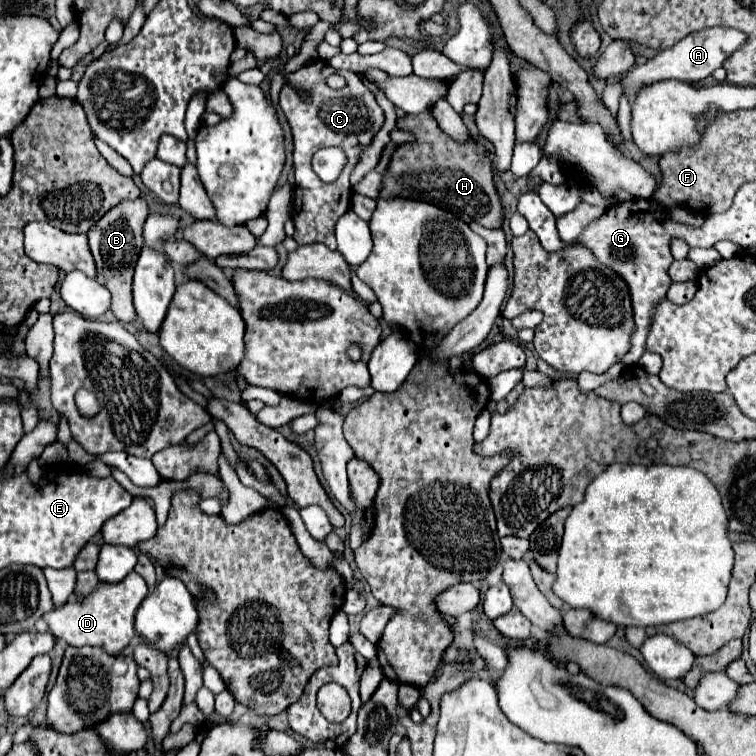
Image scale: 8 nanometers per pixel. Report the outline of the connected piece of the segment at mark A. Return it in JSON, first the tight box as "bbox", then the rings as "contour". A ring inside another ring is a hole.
{"bbox":[621,27,745,97],"contour":[[[713,27],[713,29],[703,29],[703,31],[697,31],[697,33],[689,33],[679,43],[675,43],[671,49],[661,49],[661,51],[657,51],[655,57],[647,59],[643,65],[635,65],[631,71],[627,71],[621,77],[623,93],[633,97],[643,87],[649,87],[657,81],[667,81],[667,79],[677,79],[677,81],[685,81],[685,83],[701,81],[701,79],[709,77],[717,67],[721,67],[723,61],[743,41],[745,41],[745,35],[741,31],[735,31],[735,29],[729,29],[729,27]]]}

